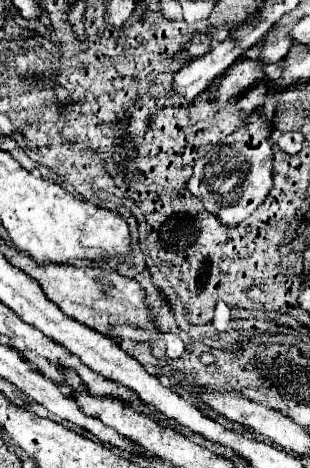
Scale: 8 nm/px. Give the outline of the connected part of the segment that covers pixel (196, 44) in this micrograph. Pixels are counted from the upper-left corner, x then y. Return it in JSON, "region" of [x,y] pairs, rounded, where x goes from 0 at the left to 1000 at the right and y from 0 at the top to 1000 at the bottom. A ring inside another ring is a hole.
{"region":[[[635,73],[597,103],[610,107],[610,115],[623,124],[642,124],[642,120],[655,120],[655,115],[674,111],[674,98],[681,98],[681,81],[661,77],[661,73]]]}

